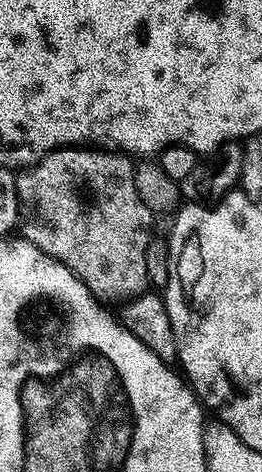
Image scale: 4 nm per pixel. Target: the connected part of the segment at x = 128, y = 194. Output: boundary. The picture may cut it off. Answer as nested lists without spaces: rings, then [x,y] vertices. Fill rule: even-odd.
[[[67,147],[47,153],[38,164],[23,168],[16,177],[18,183],[18,219],[20,230],[22,229],[21,236],[36,247],[40,247],[40,251],[44,251],[52,259],[64,263],[64,267],[68,267],[68,271],[72,271],[78,276],[84,283],[84,287],[88,287],[90,294],[97,297],[99,302],[102,303],[110,303],[106,301],[118,301],[117,303],[131,301],[133,297],[139,297],[142,293],[147,292],[150,285],[148,267],[146,266],[146,252],[148,251],[148,243],[152,240],[150,228],[153,227],[156,217],[148,207],[144,207],[144,199],[140,199],[140,195],[136,192],[134,167],[135,162],[129,156],[123,155],[118,151],[107,151],[101,147]]]

